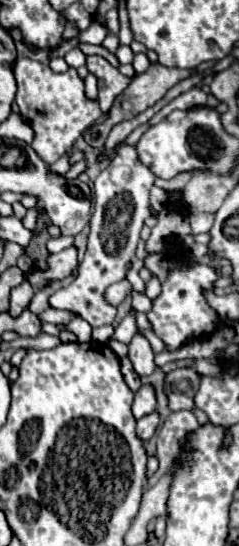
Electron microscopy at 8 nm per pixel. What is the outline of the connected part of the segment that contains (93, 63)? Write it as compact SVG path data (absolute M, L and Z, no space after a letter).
M99 55L87 57L87 69L99 79L99 105L103 113L109 113L117 95L129 87L131 77L121 75L119 69L115 69L107 59Z

